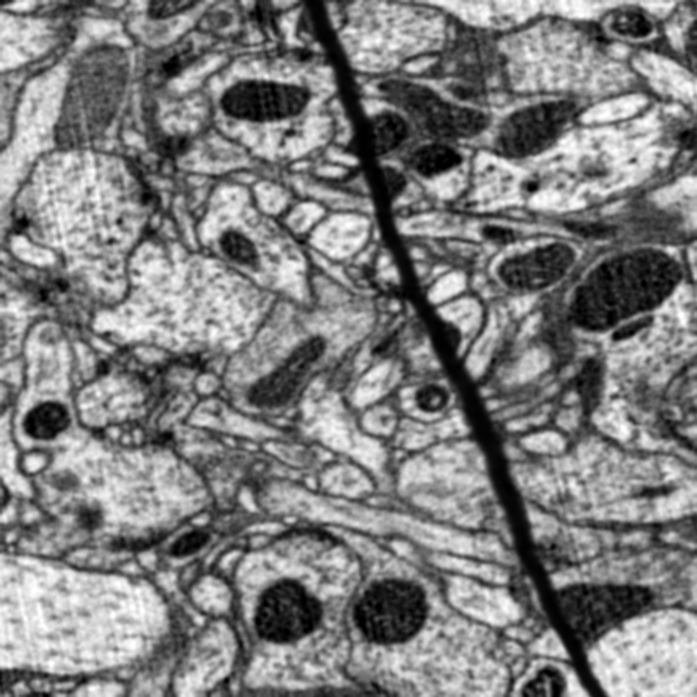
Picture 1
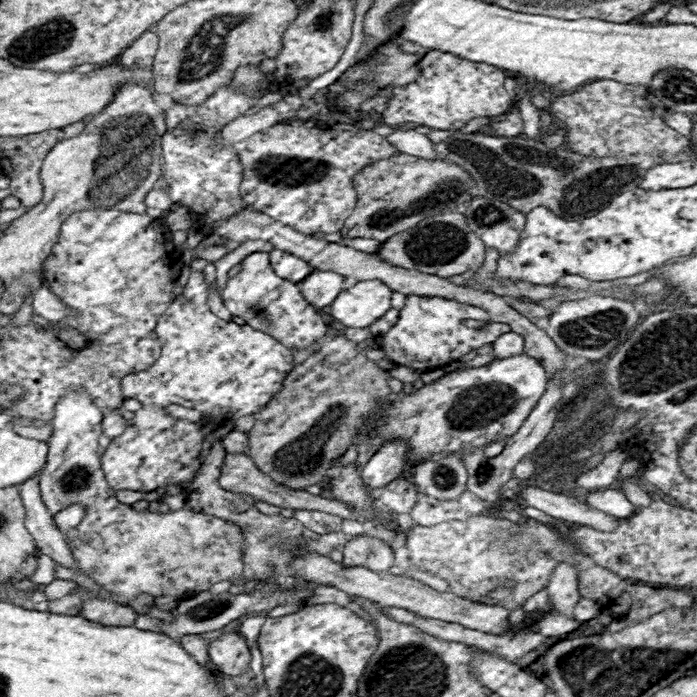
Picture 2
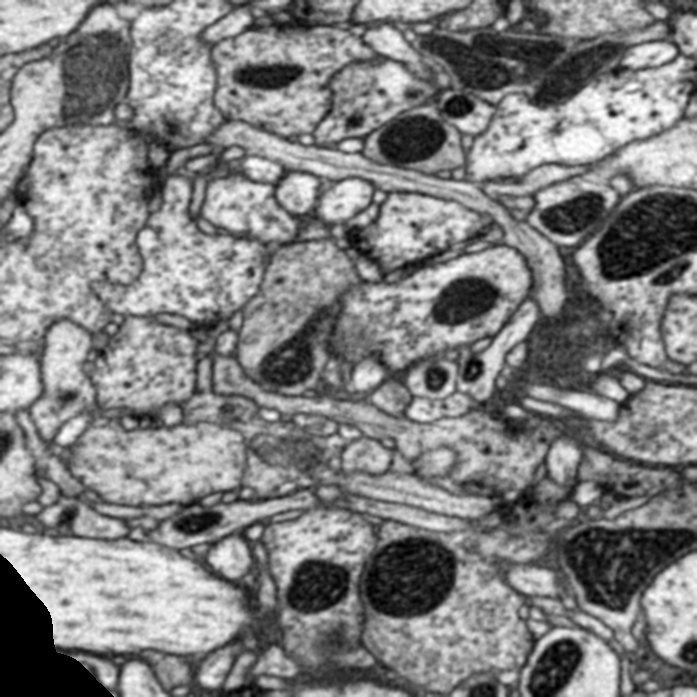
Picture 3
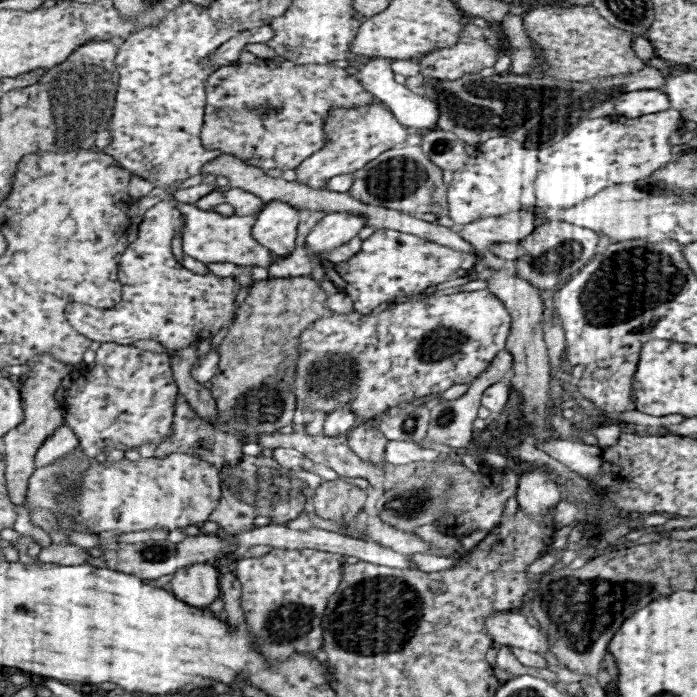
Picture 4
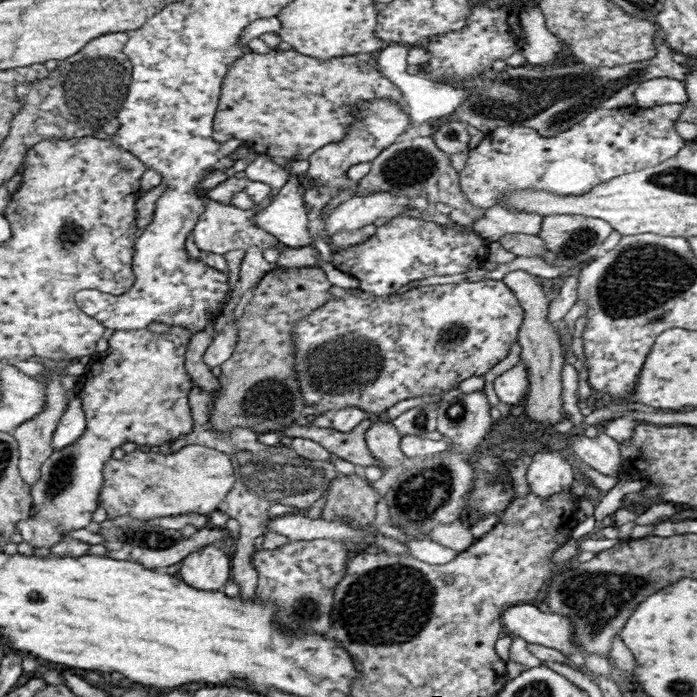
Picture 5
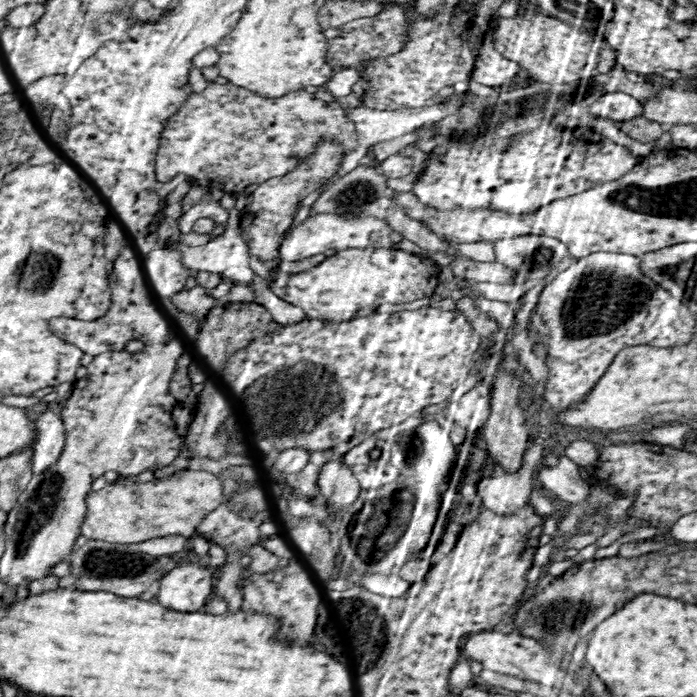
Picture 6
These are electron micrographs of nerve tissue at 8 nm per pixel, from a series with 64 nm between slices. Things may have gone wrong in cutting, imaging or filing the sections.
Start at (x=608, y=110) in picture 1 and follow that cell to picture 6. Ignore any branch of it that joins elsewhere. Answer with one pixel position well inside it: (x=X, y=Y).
(x=618, y=107)

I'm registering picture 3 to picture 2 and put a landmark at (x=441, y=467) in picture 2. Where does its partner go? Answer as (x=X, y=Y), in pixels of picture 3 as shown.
(x=430, y=362)

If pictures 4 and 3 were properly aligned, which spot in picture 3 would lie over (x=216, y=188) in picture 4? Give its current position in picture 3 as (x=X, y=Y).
(x=233, y=155)

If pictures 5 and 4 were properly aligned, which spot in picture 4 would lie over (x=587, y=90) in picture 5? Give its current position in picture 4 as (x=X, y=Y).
(x=574, y=100)

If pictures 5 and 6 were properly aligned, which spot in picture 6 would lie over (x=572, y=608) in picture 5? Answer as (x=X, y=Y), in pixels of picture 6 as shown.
(x=533, y=632)

